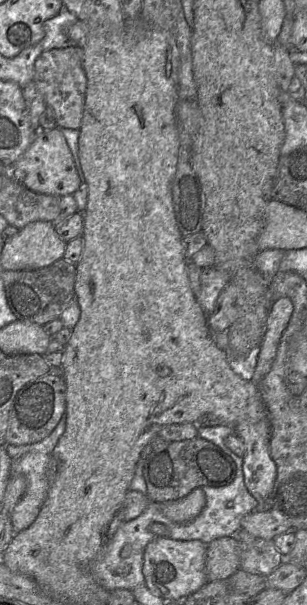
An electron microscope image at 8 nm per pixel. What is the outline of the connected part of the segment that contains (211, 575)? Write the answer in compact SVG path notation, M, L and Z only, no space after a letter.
M221 537L208 544L205 569L209 582L226 579L240 569L240 546L234 537Z

